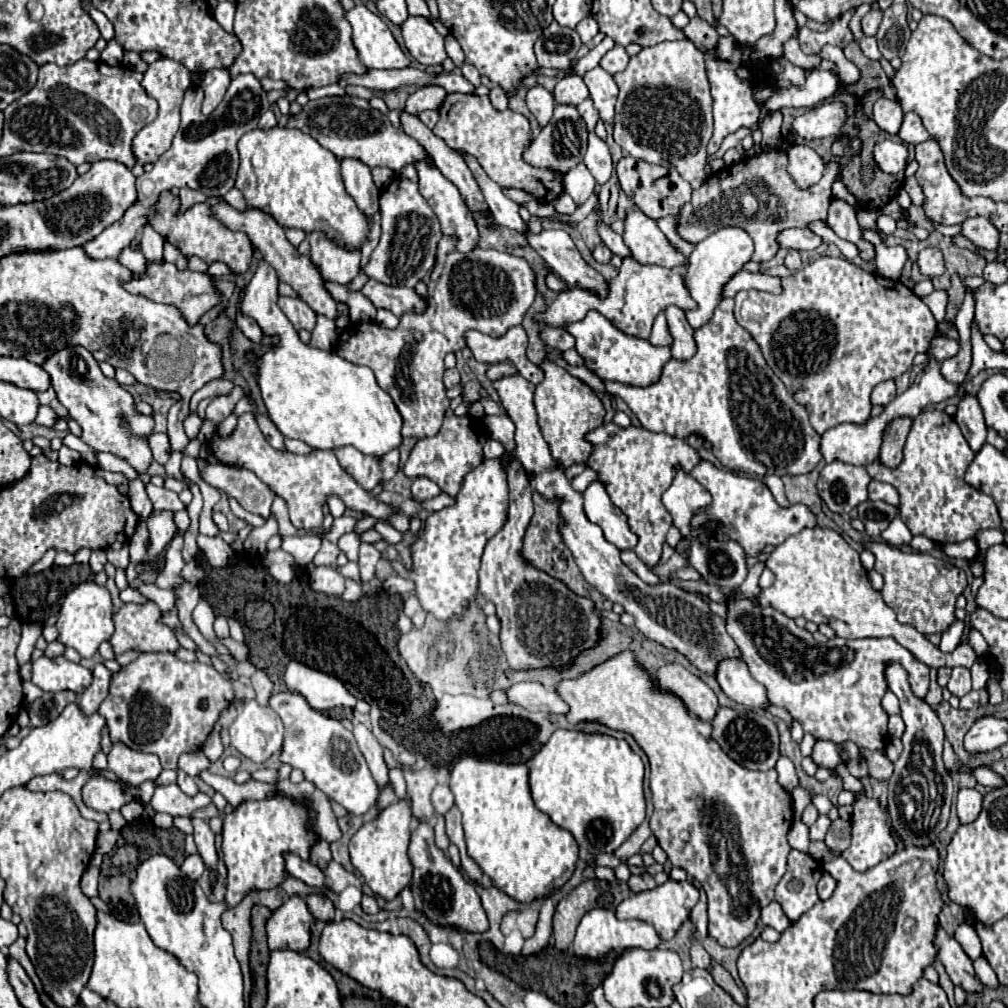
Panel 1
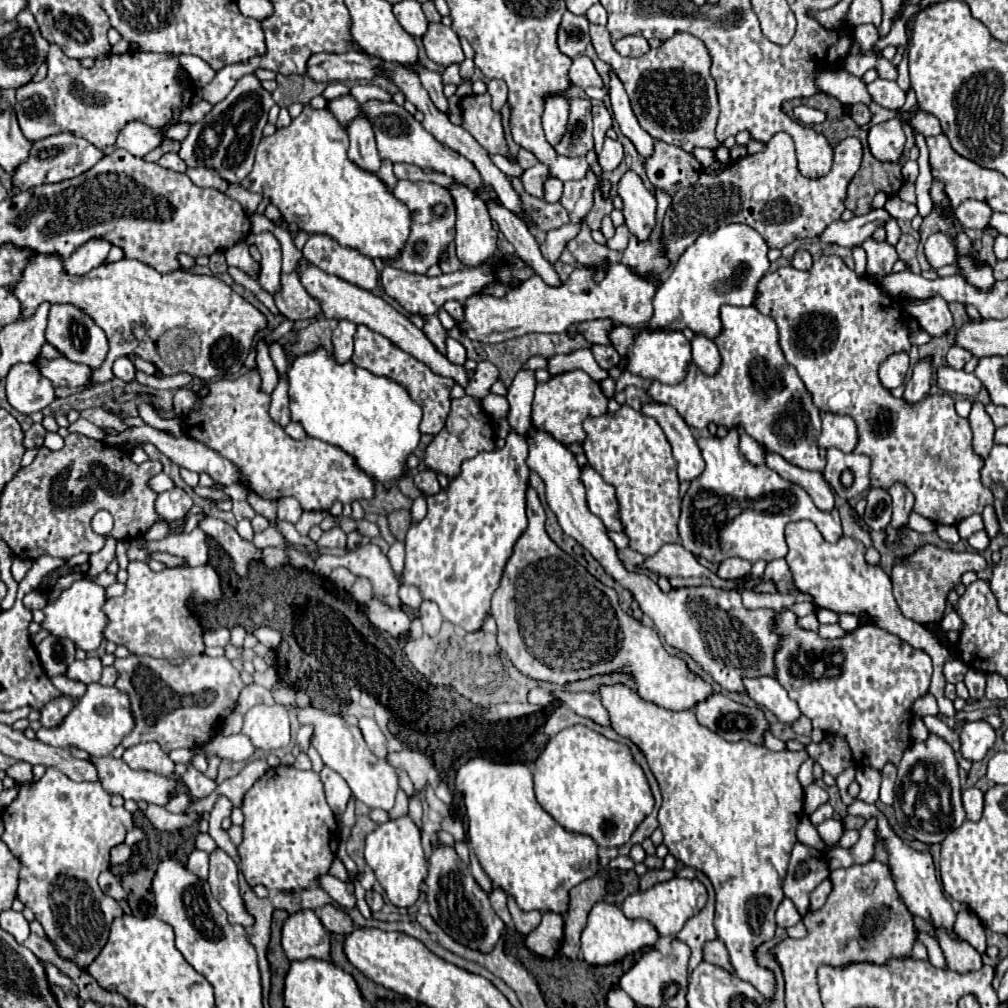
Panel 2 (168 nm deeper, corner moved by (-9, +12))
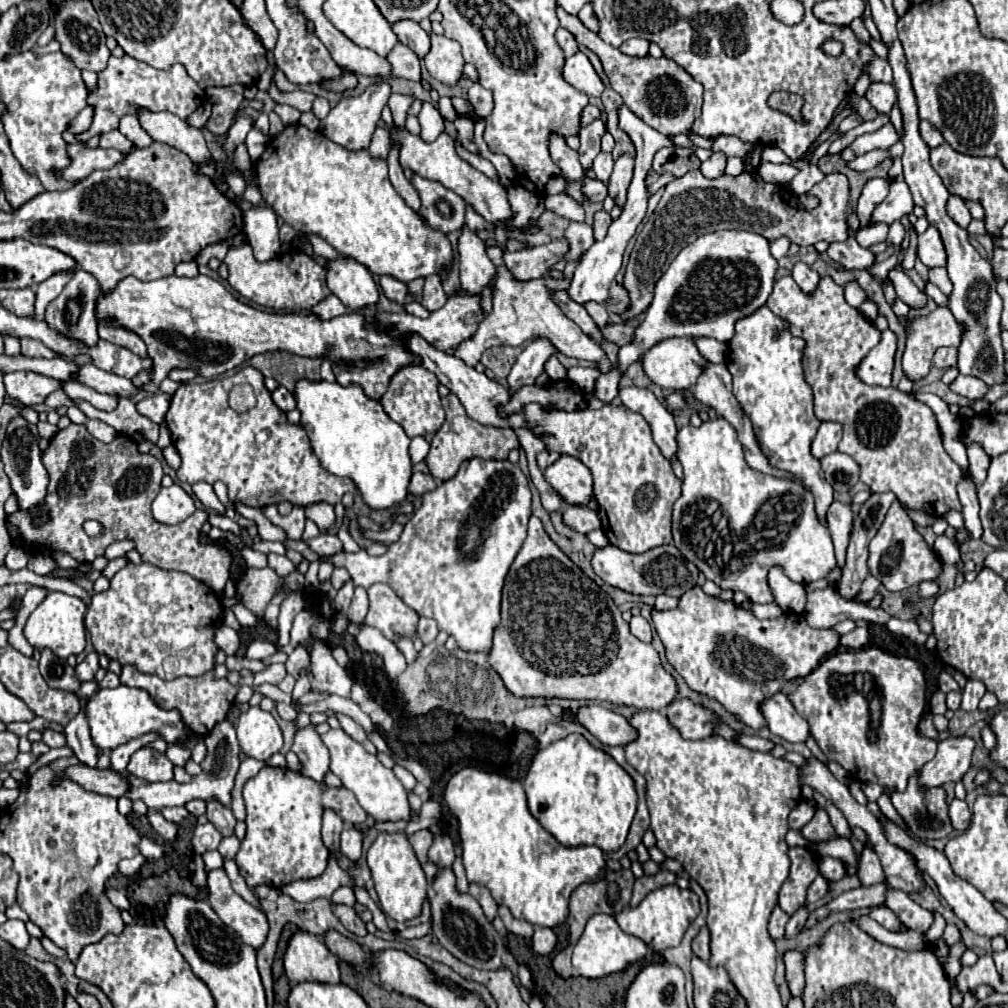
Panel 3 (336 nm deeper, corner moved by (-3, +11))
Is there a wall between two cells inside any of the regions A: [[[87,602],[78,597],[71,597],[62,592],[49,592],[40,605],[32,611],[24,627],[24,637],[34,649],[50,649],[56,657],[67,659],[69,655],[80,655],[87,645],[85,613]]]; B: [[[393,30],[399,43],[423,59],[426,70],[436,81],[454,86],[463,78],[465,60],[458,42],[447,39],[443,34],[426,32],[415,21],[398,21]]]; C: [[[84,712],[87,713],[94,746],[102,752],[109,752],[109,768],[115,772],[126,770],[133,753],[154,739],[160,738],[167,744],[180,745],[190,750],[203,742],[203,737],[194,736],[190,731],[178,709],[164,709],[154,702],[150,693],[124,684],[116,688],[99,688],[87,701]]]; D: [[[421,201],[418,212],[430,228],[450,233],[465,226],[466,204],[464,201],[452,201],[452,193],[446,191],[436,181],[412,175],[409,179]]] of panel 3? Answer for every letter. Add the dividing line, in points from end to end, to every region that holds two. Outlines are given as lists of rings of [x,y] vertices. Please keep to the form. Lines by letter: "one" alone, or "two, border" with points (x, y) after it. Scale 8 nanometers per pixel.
A: one
B: two, border (430, 33), (430, 47), (423, 59)
C: two, border (159, 737), (151, 731), (132, 738), (109, 752)
D: one

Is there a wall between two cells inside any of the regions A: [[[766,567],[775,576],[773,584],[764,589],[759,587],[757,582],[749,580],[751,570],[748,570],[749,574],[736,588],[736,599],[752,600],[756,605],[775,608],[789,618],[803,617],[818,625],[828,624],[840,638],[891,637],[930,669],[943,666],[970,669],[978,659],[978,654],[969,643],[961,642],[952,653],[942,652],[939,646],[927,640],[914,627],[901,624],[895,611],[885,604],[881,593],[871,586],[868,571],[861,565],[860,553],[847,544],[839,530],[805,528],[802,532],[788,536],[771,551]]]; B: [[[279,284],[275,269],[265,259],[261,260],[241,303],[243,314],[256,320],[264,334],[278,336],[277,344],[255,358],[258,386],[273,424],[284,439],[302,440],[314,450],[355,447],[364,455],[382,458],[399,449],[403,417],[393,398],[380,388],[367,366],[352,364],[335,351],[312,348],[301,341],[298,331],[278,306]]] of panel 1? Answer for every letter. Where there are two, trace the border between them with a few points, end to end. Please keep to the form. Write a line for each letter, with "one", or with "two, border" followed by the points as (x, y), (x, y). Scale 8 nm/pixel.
A: one
B: one

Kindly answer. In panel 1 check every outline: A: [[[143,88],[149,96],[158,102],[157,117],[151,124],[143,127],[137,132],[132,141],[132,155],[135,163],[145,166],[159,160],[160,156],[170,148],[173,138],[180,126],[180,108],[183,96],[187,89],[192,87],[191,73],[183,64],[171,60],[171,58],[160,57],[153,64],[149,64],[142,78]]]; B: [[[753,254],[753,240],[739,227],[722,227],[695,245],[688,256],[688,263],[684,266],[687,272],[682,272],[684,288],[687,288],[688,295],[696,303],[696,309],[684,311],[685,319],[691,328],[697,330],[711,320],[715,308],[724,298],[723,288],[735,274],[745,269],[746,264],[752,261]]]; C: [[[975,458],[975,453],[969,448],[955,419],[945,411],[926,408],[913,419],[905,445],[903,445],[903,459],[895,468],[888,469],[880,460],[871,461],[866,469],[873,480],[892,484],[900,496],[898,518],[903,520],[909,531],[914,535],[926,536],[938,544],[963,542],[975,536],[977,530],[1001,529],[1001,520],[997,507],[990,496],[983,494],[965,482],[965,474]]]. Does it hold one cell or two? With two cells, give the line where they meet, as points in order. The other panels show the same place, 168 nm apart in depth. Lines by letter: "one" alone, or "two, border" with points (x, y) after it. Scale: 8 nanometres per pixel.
A: one
B: one
C: one

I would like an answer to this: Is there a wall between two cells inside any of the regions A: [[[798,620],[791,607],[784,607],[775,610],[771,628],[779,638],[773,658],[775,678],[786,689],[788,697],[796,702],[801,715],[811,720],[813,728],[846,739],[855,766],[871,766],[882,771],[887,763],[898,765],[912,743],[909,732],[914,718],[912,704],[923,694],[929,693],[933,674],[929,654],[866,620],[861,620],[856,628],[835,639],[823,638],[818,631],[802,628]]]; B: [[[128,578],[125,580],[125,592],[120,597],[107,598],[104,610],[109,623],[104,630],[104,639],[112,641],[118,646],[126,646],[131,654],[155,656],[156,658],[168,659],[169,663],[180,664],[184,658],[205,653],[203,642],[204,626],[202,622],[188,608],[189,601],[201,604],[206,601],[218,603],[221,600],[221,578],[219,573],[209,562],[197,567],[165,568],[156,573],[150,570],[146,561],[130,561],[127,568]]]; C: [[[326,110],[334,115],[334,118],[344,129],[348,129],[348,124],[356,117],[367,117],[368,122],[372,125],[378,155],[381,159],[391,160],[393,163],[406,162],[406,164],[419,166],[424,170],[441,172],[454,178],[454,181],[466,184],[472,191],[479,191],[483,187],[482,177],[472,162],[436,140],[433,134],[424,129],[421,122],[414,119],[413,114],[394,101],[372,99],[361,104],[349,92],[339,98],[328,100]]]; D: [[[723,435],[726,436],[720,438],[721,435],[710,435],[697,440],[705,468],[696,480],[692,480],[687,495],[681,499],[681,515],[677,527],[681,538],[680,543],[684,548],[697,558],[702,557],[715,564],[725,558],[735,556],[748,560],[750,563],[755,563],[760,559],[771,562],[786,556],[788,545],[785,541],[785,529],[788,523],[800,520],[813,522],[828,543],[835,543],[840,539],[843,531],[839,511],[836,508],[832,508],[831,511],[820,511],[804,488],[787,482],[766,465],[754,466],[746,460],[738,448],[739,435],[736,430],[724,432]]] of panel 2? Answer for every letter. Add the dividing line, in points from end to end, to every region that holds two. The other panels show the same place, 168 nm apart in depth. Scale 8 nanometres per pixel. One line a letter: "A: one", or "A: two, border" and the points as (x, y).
A: one
B: one
C: one
D: one

